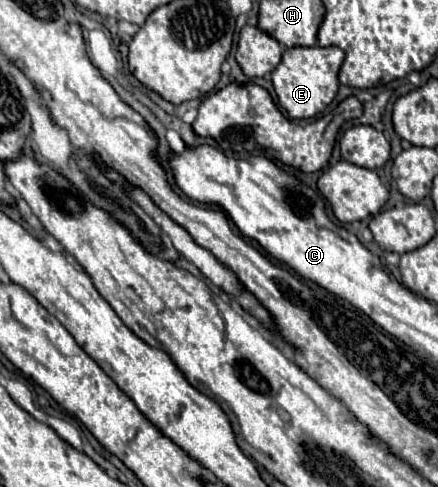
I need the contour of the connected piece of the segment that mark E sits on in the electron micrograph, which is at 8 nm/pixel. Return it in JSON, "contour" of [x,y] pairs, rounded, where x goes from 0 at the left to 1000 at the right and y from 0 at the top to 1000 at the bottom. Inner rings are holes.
{"contour":[[[662,97],[648,101],[639,133],[621,146],[626,187],[639,216],[658,228],[667,244],[703,244],[735,232],[767,197],[776,179],[772,146],[785,125],[785,105],[776,97]]]}

